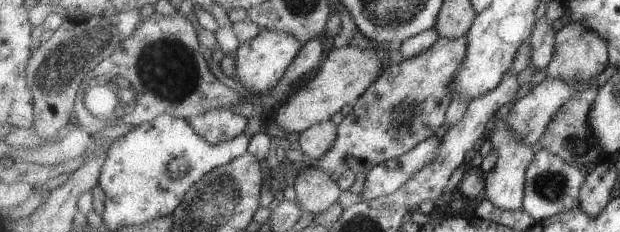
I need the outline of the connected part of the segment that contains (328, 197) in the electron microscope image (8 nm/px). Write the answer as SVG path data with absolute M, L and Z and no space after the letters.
M303 168L299 180L295 180L294 190L302 209L315 216L337 204L342 191L338 181L317 168Z

